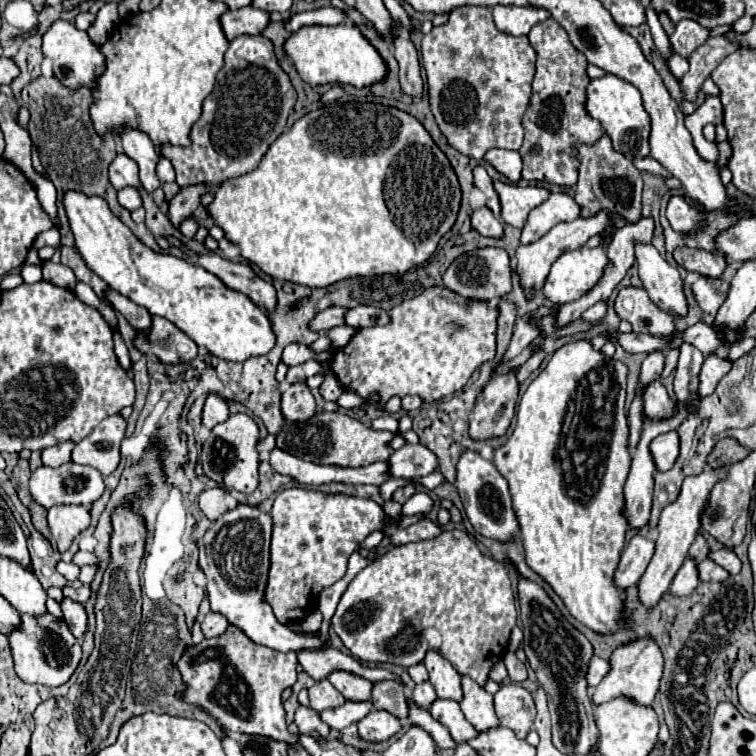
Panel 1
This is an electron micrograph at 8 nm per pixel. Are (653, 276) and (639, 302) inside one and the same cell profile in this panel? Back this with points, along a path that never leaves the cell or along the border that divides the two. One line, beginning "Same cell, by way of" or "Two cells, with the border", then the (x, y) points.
Two cells, with the border (642, 287), (645, 288), (650, 300), (658, 308), (670, 312), (676, 318)

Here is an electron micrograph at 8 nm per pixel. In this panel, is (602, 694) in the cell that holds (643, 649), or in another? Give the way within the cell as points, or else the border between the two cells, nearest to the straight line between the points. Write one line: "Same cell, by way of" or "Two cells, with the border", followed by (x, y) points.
Same cell, by way of (628, 678)

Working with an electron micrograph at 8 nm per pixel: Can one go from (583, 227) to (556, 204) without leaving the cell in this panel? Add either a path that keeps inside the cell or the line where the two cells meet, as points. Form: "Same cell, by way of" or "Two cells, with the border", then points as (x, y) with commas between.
Two cells, with the border (521, 245), (536, 242), (536, 240), (550, 232), (554, 226), (562, 222), (575, 220), (581, 215)

